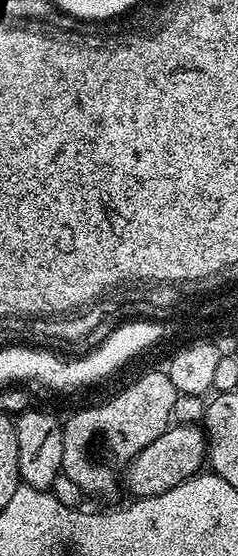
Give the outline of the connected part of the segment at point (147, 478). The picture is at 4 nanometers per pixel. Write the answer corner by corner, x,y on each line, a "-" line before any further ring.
172,424
157,439
153,439
149,447
145,447
132,461
127,462
127,474
124,477
122,474
121,481
122,484
123,481
127,484
132,498
142,499
168,493
170,489
194,477
204,468
209,457
209,442
206,432
198,424
195,425

